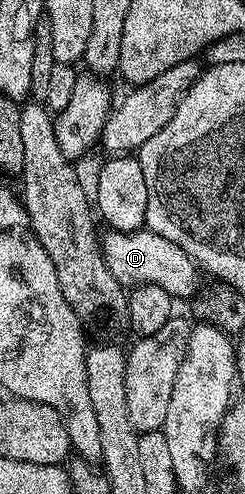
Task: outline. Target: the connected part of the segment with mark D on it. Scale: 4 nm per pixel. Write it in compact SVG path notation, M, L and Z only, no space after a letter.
M148 229L140 231L106 230L100 236L101 252L107 261L107 269L111 269L111 277L126 288L148 285L167 289L174 300L192 300L198 294L197 286L201 283L202 272L198 260L192 259L175 241L167 241L167 237L159 237L159 233Z

